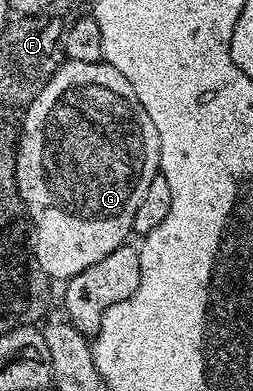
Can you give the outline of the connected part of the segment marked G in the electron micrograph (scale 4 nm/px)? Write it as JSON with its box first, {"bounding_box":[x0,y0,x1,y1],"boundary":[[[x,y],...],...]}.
{"bounding_box":[16,60,160,279],"boundary":[[[63,60],[62,66],[54,73],[54,78],[36,95],[36,99],[26,109],[26,118],[22,121],[22,131],[18,135],[18,154],[16,155],[16,183],[19,198],[24,206],[24,212],[30,218],[33,226],[34,255],[39,267],[51,279],[69,279],[80,275],[84,267],[92,267],[92,263],[100,263],[104,255],[112,255],[116,247],[127,244],[134,228],[136,207],[140,207],[144,195],[151,185],[152,179],[159,176],[160,170],[160,139],[156,135],[156,127],[152,127],[152,119],[148,111],[136,99],[136,91],[132,91],[132,83],[116,71],[116,67],[102,61],[96,63],[80,63],[79,61]]]}

